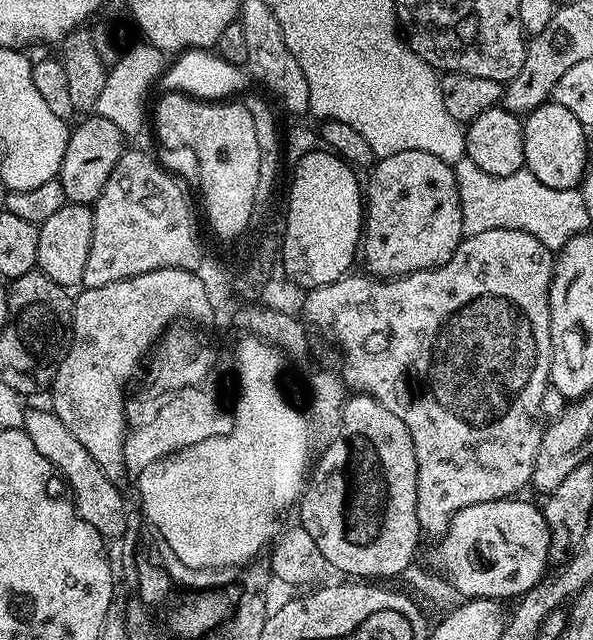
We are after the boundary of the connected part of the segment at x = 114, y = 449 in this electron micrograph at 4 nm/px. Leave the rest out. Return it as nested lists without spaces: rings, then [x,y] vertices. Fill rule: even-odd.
[[[159,269],[158,271],[150,271],[146,275],[134,275],[130,279],[122,279],[118,283],[106,283],[106,287],[94,287],[93,289],[81,288],[79,292],[80,294],[75,294],[74,304],[72,306],[70,340],[66,346],[64,358],[60,360],[60,365],[56,368],[56,377],[50,386],[50,396],[52,398],[51,410],[58,415],[58,419],[62,419],[62,423],[66,423],[66,427],[70,427],[70,435],[74,435],[74,439],[78,439],[78,443],[82,443],[82,447],[86,447],[86,451],[90,451],[90,455],[94,455],[94,459],[104,469],[105,475],[116,479],[119,478],[119,473],[122,471],[125,472],[126,469],[124,463],[124,434],[126,432],[124,406],[126,404],[126,393],[124,397],[124,388],[128,384],[130,384],[129,386],[133,384],[134,378],[141,372],[142,362],[149,356],[150,350],[160,340],[162,334],[169,326],[179,322],[176,321],[179,317],[185,317],[186,320],[184,321],[188,323],[203,323],[208,318],[208,314],[214,311],[214,304],[208,298],[210,289],[209,286],[204,284],[203,276],[199,272],[191,269]]]

